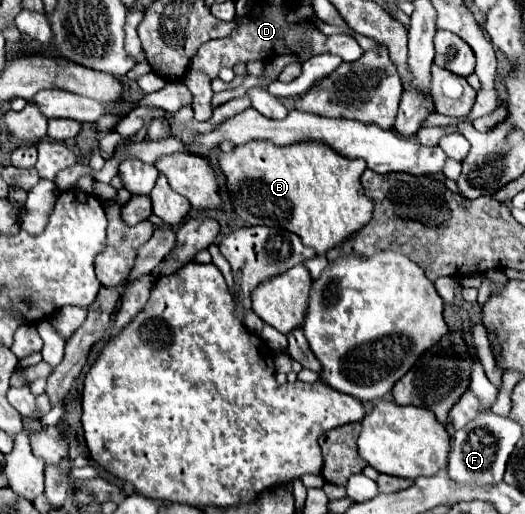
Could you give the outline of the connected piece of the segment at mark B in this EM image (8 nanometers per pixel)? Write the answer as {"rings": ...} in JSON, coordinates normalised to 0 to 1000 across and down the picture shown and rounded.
{"rings":[[[490,272],[451,284],[436,300],[421,296],[417,319],[432,346],[451,420],[478,440],[512,436],[562,451],[577,475],[600,482],[604,494],[619,494],[657,471],[710,420],[710,393],[695,381],[684,350],[695,315],[657,311],[611,280],[528,288],[524,280]]]}

